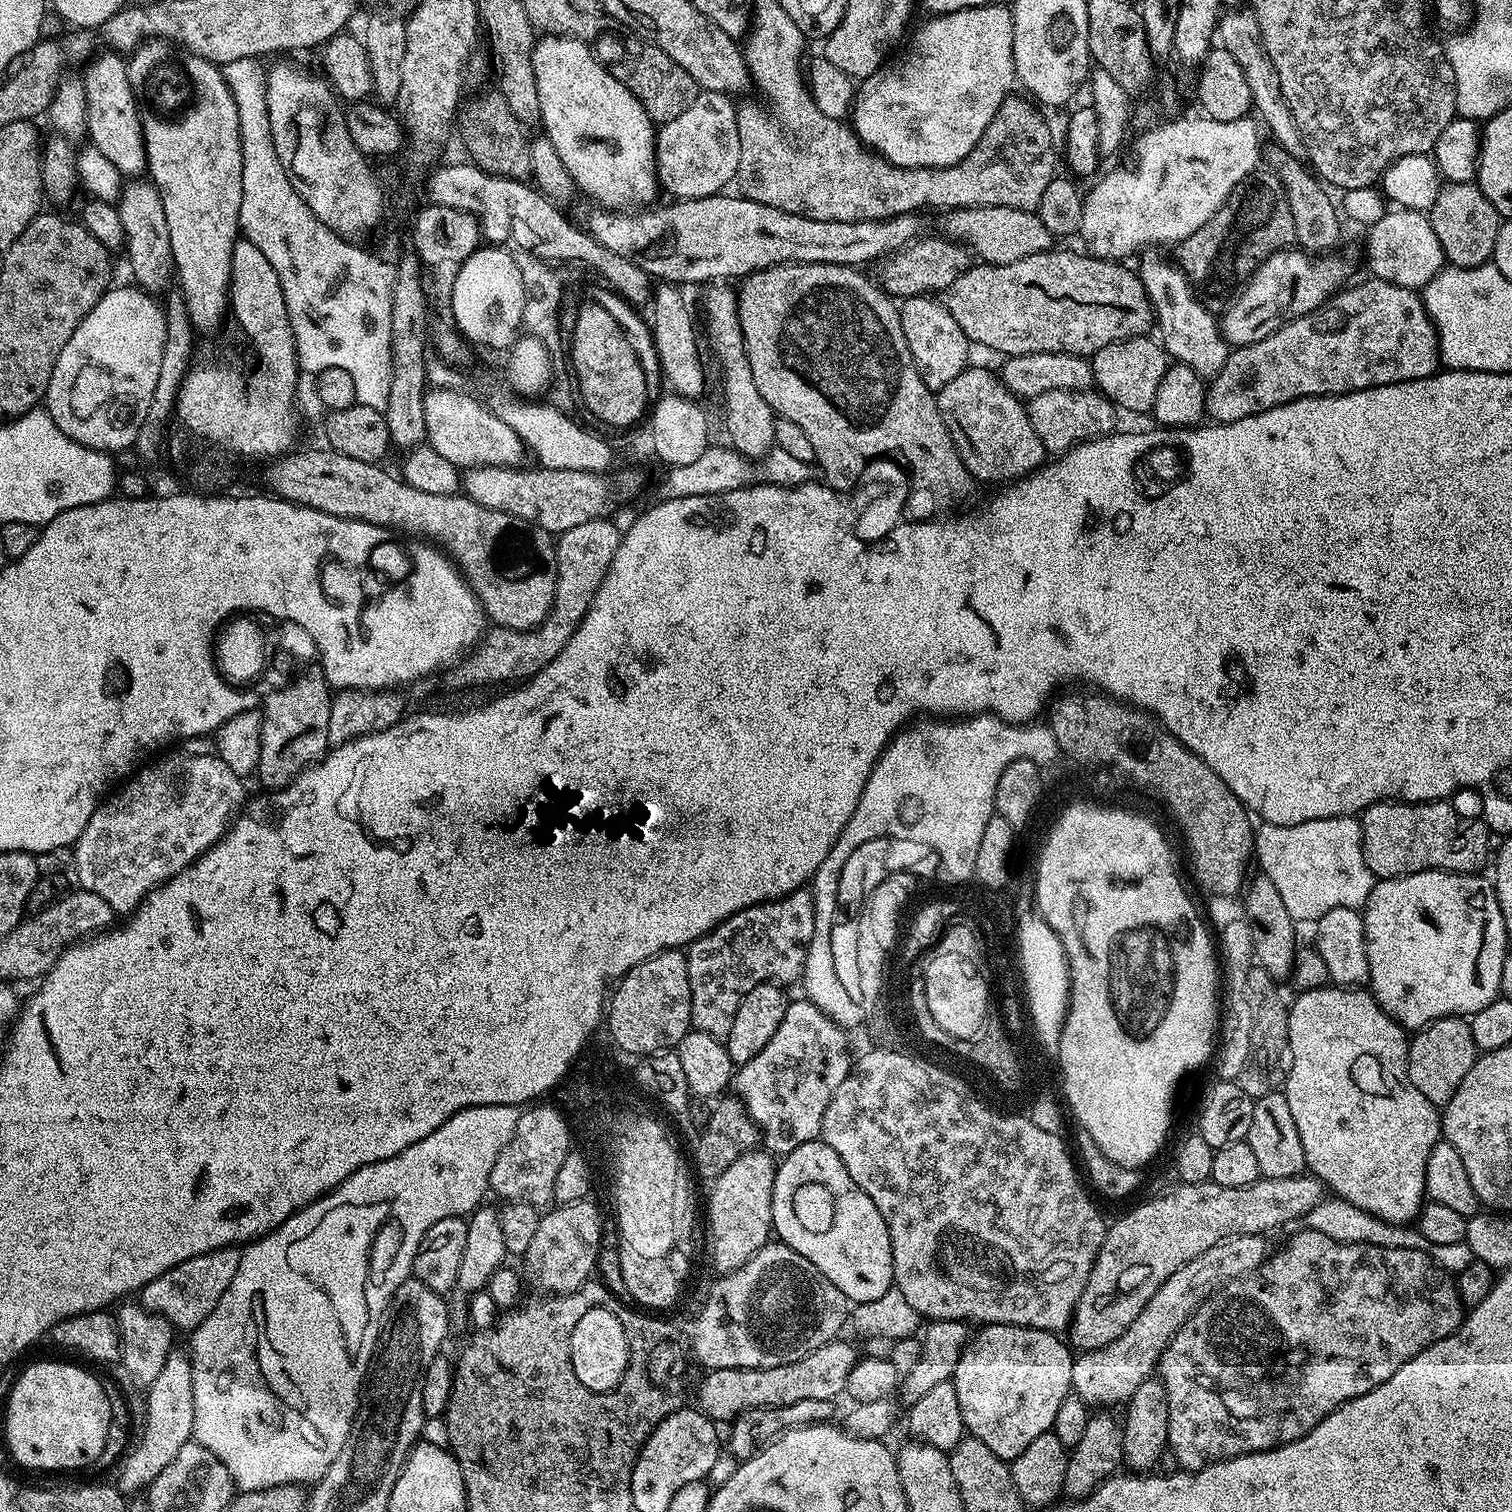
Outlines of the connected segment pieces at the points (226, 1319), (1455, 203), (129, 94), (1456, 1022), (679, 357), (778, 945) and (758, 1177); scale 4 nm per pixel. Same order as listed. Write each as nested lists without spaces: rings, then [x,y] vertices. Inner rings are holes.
[[[487,1104],[463,1108],[454,1113],[434,1134],[426,1134],[422,1142],[414,1142],[414,1146],[406,1146],[394,1158],[386,1158],[382,1162],[374,1162],[370,1166],[362,1166],[362,1170],[354,1170],[346,1182],[328,1192],[320,1200],[306,1205],[301,1212],[280,1223],[272,1232],[259,1237],[240,1252],[238,1268],[229,1286],[218,1298],[218,1306],[206,1314],[206,1318],[197,1328],[191,1329],[192,1348],[192,1390],[194,1392],[194,1424],[192,1435],[195,1443],[206,1446],[226,1470],[233,1485],[240,1492],[265,1492],[267,1488],[283,1484],[298,1484],[301,1486],[315,1485],[330,1470],[330,1462],[338,1458],[338,1450],[346,1446],[352,1417],[356,1414],[358,1403],[358,1386],[363,1385],[366,1369],[373,1359],[376,1335],[380,1333],[380,1321],[388,1308],[390,1298],[402,1282],[412,1276],[414,1254],[430,1226],[434,1222],[442,1222],[442,1218],[455,1216],[467,1217],[485,1203],[484,1195],[489,1195],[490,1170],[494,1170],[494,1162],[498,1162],[498,1154],[514,1138],[514,1126],[518,1126],[521,1109],[515,1104]]]
[[[1443,183],[1428,211],[1428,217],[1449,265],[1473,268],[1491,259],[1502,217],[1475,183]]]
[[[112,52],[95,55],[82,73],[88,107],[88,136],[91,147],[102,150],[124,178],[136,178],[147,169],[148,155],[140,125],[140,110],[130,86],[125,57]]]
[[[1444,1016],[1433,1024],[1419,1029],[1408,1045],[1408,1077],[1410,1082],[1431,1104],[1443,1106],[1454,1098],[1454,1090],[1462,1086],[1462,1078],[1474,1066],[1478,1053],[1474,1046],[1474,1034],[1470,1034],[1468,1020],[1458,1016]]]
[[[667,282],[655,285],[650,300],[650,309],[652,308],[650,327],[665,383],[672,386],[671,391],[675,395],[696,400],[704,390],[704,370],[700,364],[700,354],[696,344],[694,320],[681,292],[683,291],[677,285]]]
[[[807,887],[800,888],[797,892],[790,893],[780,900],[768,900],[765,904],[755,904],[749,908],[738,910],[738,914],[734,914],[730,918],[726,918],[719,926],[710,929],[702,938],[698,938],[693,944],[687,945],[686,948],[686,974],[690,978],[690,1006],[692,1007],[692,1028],[697,1032],[705,1032],[711,1036],[719,1036],[726,1038],[730,1034],[730,1026],[734,1026],[734,1014],[738,1014],[738,1006],[742,1006],[742,998],[746,998],[746,994],[750,994],[750,990],[754,990],[754,986],[759,984],[773,983],[781,986],[788,986],[791,980],[799,981],[804,975],[804,963],[806,962],[806,954],[810,946],[810,938],[814,938],[814,918],[816,911],[814,910],[814,898],[811,891]]]
[[[753,1150],[742,1154],[742,1158],[738,1158],[738,1162],[730,1162],[730,1166],[726,1166],[726,1170],[722,1170],[722,1174],[711,1181],[710,1188],[712,1188],[712,1193],[708,1196],[708,1248],[712,1251],[712,1264],[717,1268],[715,1270],[717,1273],[723,1274],[738,1270],[738,1266],[742,1266],[755,1252],[762,1250],[764,1244],[769,1243],[770,1237],[774,1232],[772,1226],[772,1191],[774,1190],[774,1178],[776,1177],[777,1167],[777,1161],[767,1151]]]

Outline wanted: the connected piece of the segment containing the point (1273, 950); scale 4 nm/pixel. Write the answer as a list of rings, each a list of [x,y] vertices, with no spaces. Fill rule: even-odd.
[[[1256,874],[1256,877],[1247,881],[1243,889],[1244,912],[1243,919],[1247,920],[1250,926],[1250,938],[1252,939],[1252,955],[1255,963],[1266,970],[1278,982],[1284,982],[1291,977],[1292,967],[1296,961],[1296,950],[1298,941],[1296,941],[1297,921],[1292,919],[1290,910],[1282,903],[1281,896],[1278,895],[1278,889],[1274,887],[1274,882],[1262,874]]]

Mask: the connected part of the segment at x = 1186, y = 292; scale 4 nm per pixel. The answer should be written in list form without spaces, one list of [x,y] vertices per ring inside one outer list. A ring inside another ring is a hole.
[[[1147,249],[1139,255],[1138,266],[1136,265],[1136,273],[1140,279],[1143,288],[1146,290],[1148,301],[1151,302],[1153,317],[1156,323],[1157,331],[1162,336],[1160,337],[1164,350],[1169,357],[1175,360],[1175,363],[1185,364],[1190,366],[1205,378],[1211,378],[1218,374],[1218,370],[1222,370],[1222,366],[1228,357],[1230,346],[1227,340],[1221,336],[1220,327],[1215,315],[1203,304],[1203,301],[1192,290],[1192,286],[1185,274],[1181,271],[1179,265],[1173,261],[1162,260],[1161,256],[1156,253],[1155,249]]]

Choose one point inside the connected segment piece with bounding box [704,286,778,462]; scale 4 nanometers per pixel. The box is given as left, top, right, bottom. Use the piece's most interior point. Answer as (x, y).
(750, 421)

